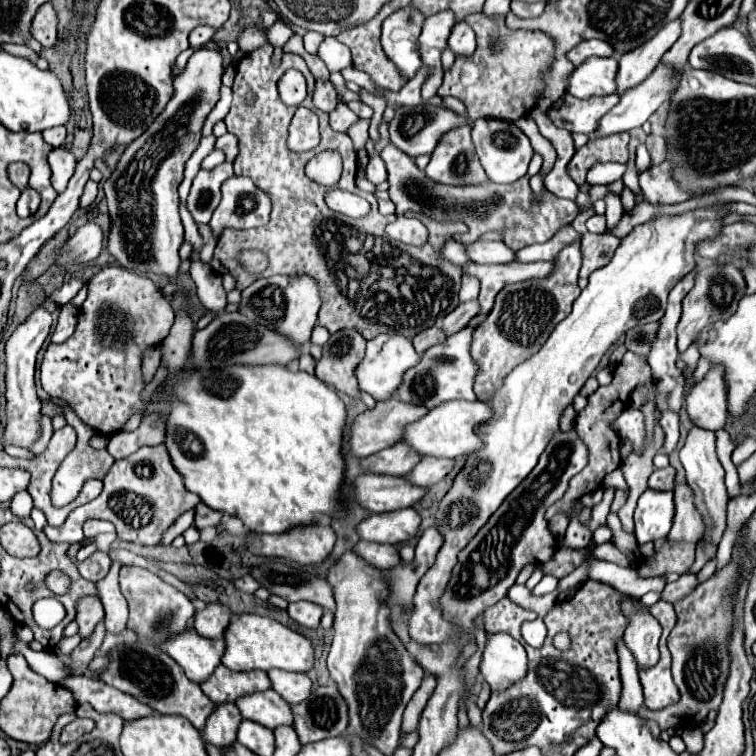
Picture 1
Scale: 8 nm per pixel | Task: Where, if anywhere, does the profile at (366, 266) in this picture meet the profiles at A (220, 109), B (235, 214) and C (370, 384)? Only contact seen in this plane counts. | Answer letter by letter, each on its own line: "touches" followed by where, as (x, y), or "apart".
A: touches (231, 103)
B: touches (267, 197)
C: touches (390, 333)

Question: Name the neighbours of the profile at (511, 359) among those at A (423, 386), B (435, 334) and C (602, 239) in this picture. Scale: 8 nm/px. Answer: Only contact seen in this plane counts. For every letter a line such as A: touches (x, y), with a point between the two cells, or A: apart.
A: touches (474, 364)
B: apart
C: touches (581, 257)

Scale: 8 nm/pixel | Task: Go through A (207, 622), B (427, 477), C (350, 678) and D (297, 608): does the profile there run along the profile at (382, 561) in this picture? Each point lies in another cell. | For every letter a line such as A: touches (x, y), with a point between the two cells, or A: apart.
A: apart
B: apart
C: touches (366, 561)
D: apart

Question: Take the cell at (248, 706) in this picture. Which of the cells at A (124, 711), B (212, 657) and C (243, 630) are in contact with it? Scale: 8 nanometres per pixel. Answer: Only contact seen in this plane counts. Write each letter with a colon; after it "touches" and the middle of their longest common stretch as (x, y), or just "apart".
A: apart
B: apart
C: apart

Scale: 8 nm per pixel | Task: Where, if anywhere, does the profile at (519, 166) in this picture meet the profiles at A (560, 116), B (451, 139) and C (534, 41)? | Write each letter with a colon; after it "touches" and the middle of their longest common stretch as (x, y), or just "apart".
A: apart
B: touches (476, 154)
C: touches (493, 118)

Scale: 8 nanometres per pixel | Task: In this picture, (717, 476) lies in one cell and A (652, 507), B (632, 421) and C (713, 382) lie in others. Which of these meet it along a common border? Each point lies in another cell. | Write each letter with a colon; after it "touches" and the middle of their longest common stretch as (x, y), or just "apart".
A: apart
B: apart
C: touches (703, 428)

